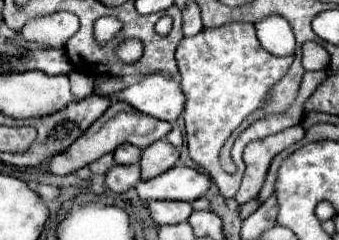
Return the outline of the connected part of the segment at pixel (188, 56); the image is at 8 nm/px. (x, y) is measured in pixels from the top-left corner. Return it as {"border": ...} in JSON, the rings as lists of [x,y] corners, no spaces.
{"border":[[[230,22],[212,30],[202,28],[196,36],[184,38],[176,50],[176,60],[182,76],[182,90],[186,94],[184,120],[190,158],[208,170],[212,182],[224,196],[232,198],[240,188],[244,172],[226,174],[222,170],[218,160],[220,146],[224,146],[246,116],[266,104],[272,86],[288,72],[292,58],[274,56],[264,50],[256,38],[254,24]]]}

